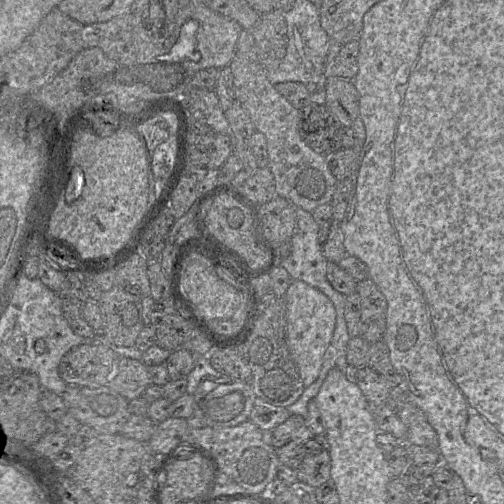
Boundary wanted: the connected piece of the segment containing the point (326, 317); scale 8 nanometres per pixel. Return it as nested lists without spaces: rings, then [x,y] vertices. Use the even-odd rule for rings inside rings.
[[[292,280],[283,296],[285,303],[286,342],[304,387],[319,376],[323,356],[331,342],[336,324],[336,310],[331,300],[317,288]]]

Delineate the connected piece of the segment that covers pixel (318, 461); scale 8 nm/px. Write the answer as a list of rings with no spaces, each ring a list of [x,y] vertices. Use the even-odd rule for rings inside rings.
[[[315,435],[322,452],[317,455],[306,455],[298,468],[298,481],[317,488],[330,480],[330,454],[328,442],[324,435]]]

